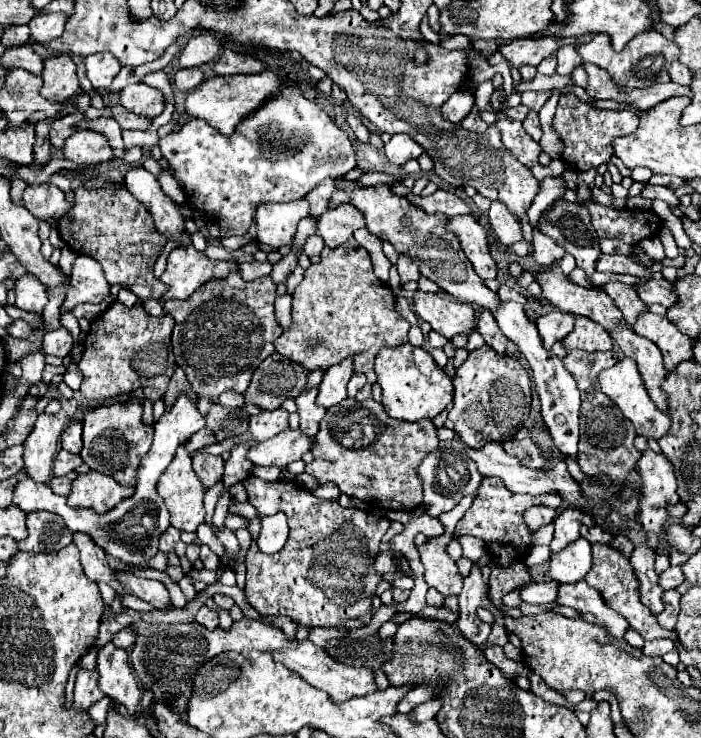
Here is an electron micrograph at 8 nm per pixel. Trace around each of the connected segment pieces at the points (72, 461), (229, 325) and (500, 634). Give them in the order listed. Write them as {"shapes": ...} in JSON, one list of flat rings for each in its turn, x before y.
{"shapes":[[[60,450,58,456,56,456,56,460,54,460,54,474,56,474,56,476,64,476,64,474,76,470,80,464,84,464,84,460,82,460,78,454]],[[234,270,226,278,220,280,214,278,206,282,186,300,168,300,164,304,164,314,170,314,176,320,172,332,172,350,176,356,176,364,184,370,186,378,192,384,192,390,200,394,202,402,206,402,206,398,202,398,202,390,214,396,228,390,246,392,254,368,258,368,258,364,274,352,274,340,282,334,282,326,274,316,274,300,276,300,276,284,270,276,246,282,240,270]],[[492,624,492,632,490,632,490,636,486,638,482,650,488,648,488,646,494,646,494,644,496,644,496,646,504,646,506,642,508,642,508,632,506,632,506,628,500,626,500,624]]]}

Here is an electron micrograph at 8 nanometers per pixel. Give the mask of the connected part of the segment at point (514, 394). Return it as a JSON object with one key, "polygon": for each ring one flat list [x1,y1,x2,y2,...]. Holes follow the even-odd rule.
{"polygon":[[482,346,468,354,466,362,454,376,454,406,448,418,454,422,454,432,470,448,482,448,488,440,506,442,516,436,530,414,530,378,520,360,500,356,490,346],[494,400,502,400,496,404]]}

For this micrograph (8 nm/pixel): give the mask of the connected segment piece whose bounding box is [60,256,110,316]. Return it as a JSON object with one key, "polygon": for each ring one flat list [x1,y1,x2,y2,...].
{"polygon":[[78,256,74,262,70,290,60,308,60,316,64,312,72,312,78,304,100,304,110,294,110,284,106,282,100,264,90,256]]}

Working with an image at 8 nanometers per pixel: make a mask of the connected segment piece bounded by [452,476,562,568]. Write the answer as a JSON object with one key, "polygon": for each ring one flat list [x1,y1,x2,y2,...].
{"polygon":[[490,476,484,480,484,484,480,486,480,494,476,496,472,508,460,518,458,526,452,532,452,538,458,536,476,536,480,540,486,542,486,550,492,556,492,560,498,566,508,568,512,562,524,560,524,556,528,554,528,550,532,548,532,530,526,526,524,522,524,512,532,506,550,506,550,508,558,508,560,496,556,494,542,494,542,496,530,496,530,494,514,494,510,492,502,480]]}

